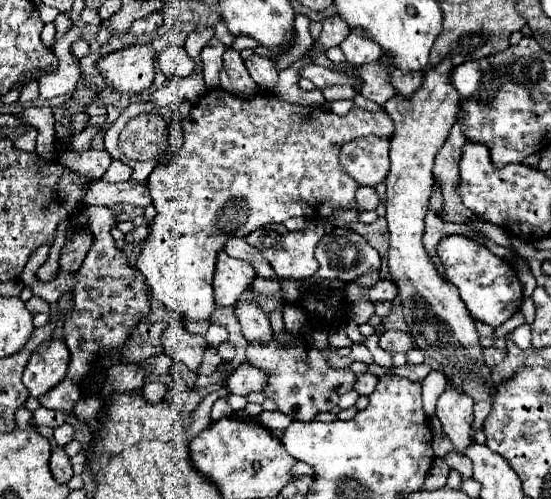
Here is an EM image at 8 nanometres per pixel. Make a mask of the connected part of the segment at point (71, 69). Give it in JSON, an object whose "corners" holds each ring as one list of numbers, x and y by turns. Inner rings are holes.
{"corners":[[72,27,62,39,54,43,54,53,58,57,58,69,40,77,40,97,50,99,54,95,66,95,76,89,80,79,78,59,70,55,70,45,80,37,78,27]]}

